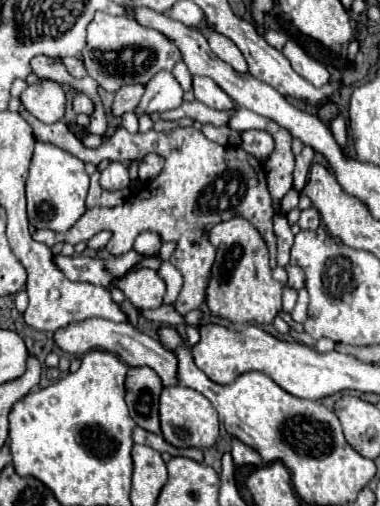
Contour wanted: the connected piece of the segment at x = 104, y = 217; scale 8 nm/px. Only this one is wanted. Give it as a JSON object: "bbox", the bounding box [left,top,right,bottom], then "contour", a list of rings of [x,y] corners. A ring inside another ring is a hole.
{"bbox":[21,110,277,316],"contour":[[[21,110],[21,116],[31,124],[37,140],[57,144],[59,148],[71,152],[79,160],[91,162],[95,166],[99,166],[99,162],[103,160],[120,162],[141,160],[150,152],[165,158],[165,170],[157,176],[157,180],[153,184],[143,186],[143,190],[137,190],[125,204],[115,208],[91,208],[73,224],[71,230],[63,234],[51,230],[35,230],[33,240],[43,242],[51,248],[57,242],[69,242],[69,244],[87,242],[97,232],[111,230],[113,238],[109,240],[107,250],[115,256],[129,252],[133,248],[133,240],[145,230],[153,230],[161,234],[163,242],[167,240],[177,242],[177,248],[171,254],[171,264],[183,274],[183,290],[175,302],[177,312],[183,316],[205,302],[207,280],[211,278],[211,268],[215,262],[215,248],[211,246],[207,234],[217,222],[229,220],[233,216],[247,218],[265,238],[269,246],[270,264],[275,266],[277,240],[273,234],[273,204],[267,190],[265,168],[255,156],[247,154],[245,150],[225,148],[217,142],[211,142],[203,136],[203,132],[195,130],[193,126],[177,128],[167,134],[155,130],[149,130],[145,134],[141,132],[131,134],[125,128],[119,128],[99,148],[87,148],[67,128],[65,122],[43,124],[27,110]]]}

